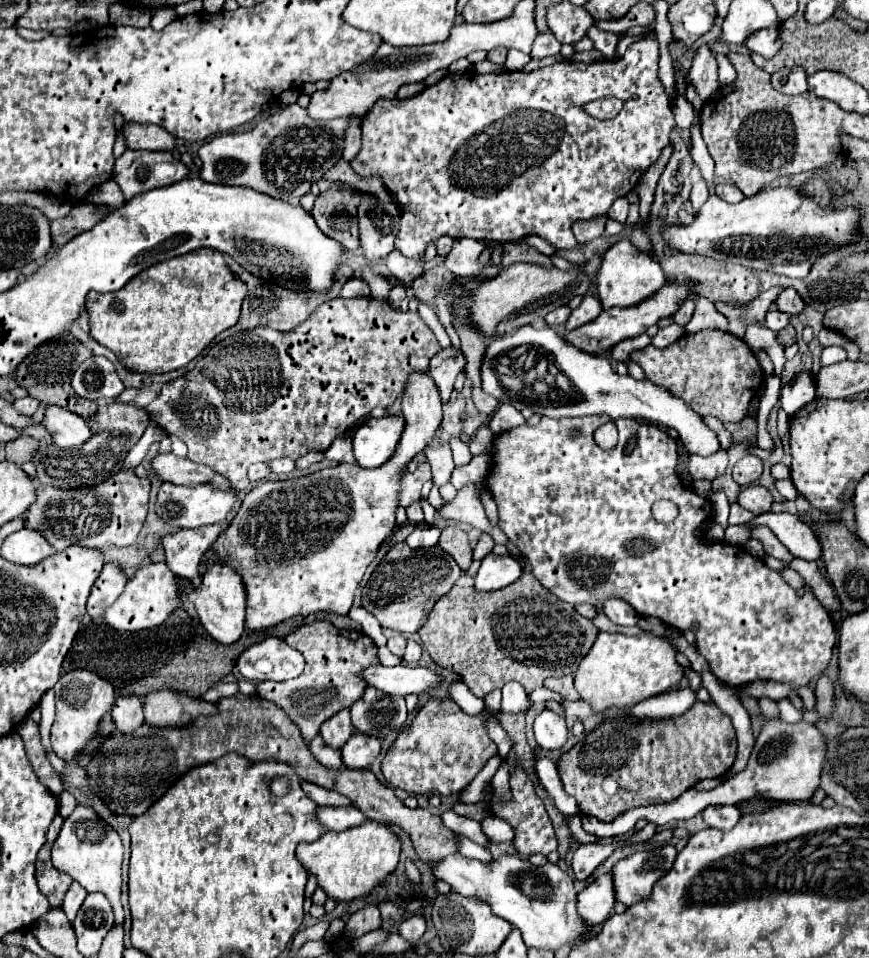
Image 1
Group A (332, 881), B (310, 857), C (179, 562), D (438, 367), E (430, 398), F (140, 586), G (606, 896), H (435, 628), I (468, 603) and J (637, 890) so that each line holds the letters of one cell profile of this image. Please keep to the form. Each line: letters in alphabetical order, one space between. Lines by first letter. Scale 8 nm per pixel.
A B
C
D
E
F
G
H I
J

